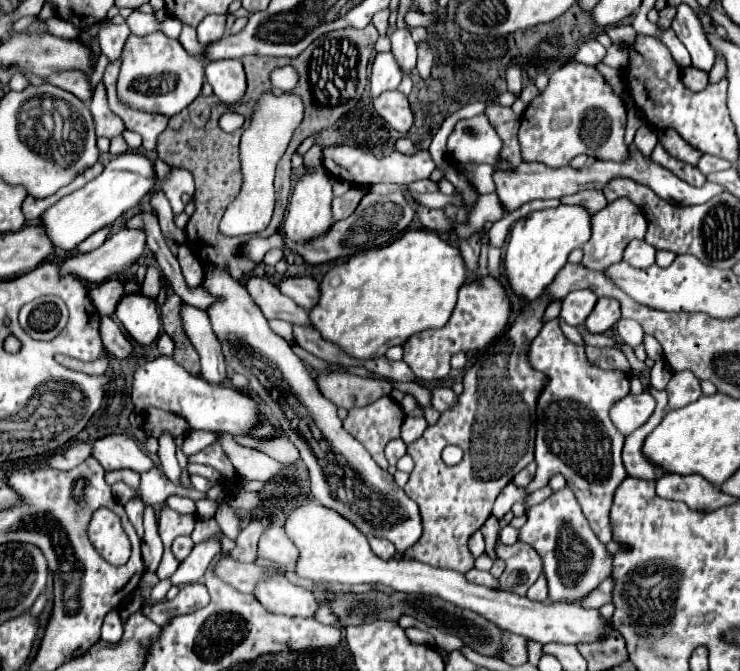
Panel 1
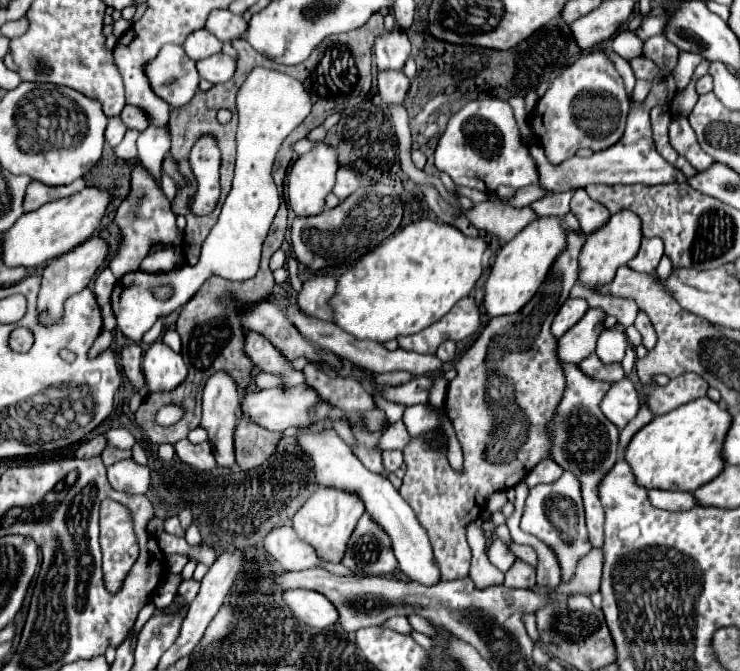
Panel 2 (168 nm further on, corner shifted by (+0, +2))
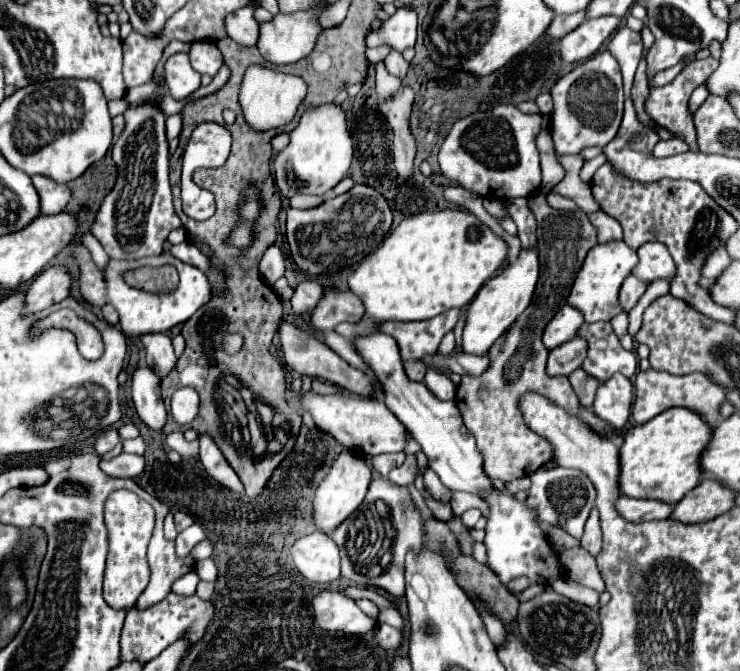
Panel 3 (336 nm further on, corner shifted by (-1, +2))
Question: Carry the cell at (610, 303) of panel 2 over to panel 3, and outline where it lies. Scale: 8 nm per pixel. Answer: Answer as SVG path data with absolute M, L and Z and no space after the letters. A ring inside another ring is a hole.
M635 276L625 278L625 282L621 286L621 292L619 292L619 302L625 308L625 312L629 312L637 304L637 300L643 296L645 290L647 290L647 282L643 282Z

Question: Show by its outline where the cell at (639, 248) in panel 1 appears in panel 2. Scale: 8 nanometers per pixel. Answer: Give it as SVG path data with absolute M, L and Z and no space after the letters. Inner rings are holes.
M642 238L642 246L638 254L628 262L628 266L636 272L654 272L662 254L664 254L664 244L660 238Z

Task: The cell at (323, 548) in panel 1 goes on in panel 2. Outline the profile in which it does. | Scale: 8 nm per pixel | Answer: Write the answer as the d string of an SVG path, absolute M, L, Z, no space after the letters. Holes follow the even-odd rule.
M318 488L306 500L306 504L296 512L296 516L292 520L292 528L298 534L298 538L302 538L304 542L310 542L310 546L314 546L314 550L316 550L318 558L322 558L322 562L342 564L344 554L348 550L350 534L354 532L354 526L358 524L358 518L362 514L364 514L364 504L358 496L340 492L334 488Z

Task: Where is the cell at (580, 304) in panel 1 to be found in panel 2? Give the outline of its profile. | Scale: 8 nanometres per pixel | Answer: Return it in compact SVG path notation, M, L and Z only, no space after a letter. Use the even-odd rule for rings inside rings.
M568 298L552 322L552 334L560 338L586 314L586 310L588 310L588 302L584 298Z

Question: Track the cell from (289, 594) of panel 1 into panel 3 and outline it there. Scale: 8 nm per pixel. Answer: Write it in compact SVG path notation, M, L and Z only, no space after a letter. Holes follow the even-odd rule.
M327 590L313 598L315 606L315 622L323 630L343 632L351 636L363 636L375 630L377 622L361 612L361 608L355 604L355 600L343 596L341 592Z

